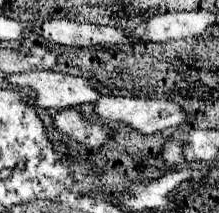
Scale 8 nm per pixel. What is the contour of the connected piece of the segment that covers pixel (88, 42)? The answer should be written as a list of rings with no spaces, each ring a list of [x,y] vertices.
[[[68,19],[48,21],[34,29],[44,39],[50,39],[58,45],[66,47],[92,47],[92,45],[116,45],[116,43],[134,43],[122,29],[90,25],[90,23],[74,23]]]

